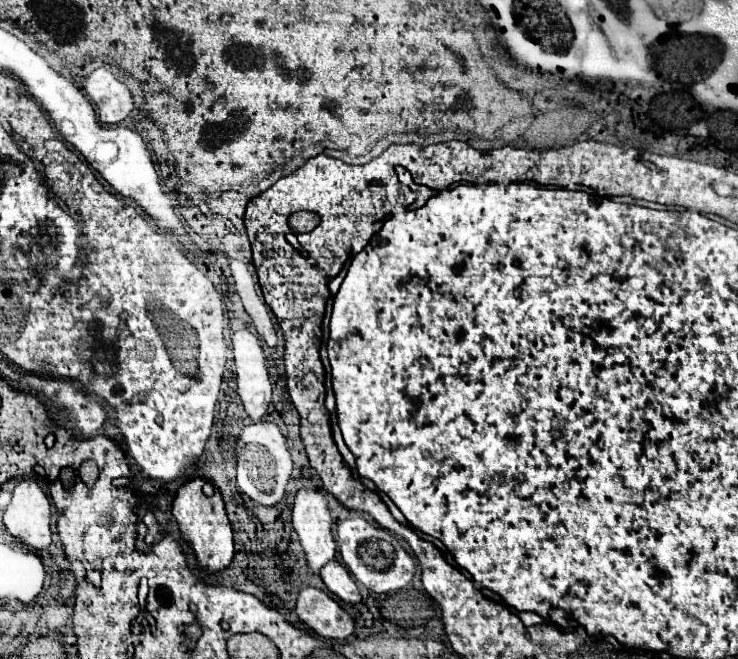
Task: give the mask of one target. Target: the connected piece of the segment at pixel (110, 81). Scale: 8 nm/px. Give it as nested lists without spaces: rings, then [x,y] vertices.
[[[97,68],[87,76],[85,94],[95,104],[95,110],[103,124],[119,124],[133,110],[131,92],[105,68]]]

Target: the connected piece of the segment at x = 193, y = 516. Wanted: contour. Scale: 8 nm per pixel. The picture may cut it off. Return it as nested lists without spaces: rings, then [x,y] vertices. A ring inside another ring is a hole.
[[[191,478],[175,492],[173,516],[177,518],[183,536],[191,542],[199,566],[207,572],[219,572],[233,560],[233,530],[225,512],[221,492],[215,488],[213,496],[205,496],[201,492],[203,484],[203,478]]]

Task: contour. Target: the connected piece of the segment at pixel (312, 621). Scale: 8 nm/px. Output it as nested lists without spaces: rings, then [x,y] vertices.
[[[305,588],[297,598],[297,616],[319,636],[343,640],[355,632],[355,618],[319,588]]]

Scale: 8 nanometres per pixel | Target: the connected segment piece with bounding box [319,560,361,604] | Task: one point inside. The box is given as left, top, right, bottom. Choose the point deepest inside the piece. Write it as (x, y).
(335, 575)

